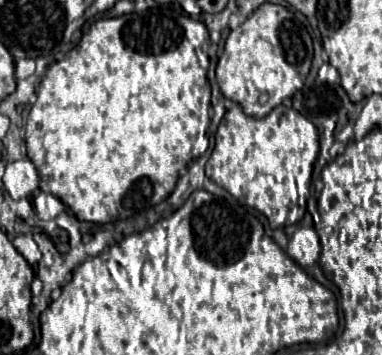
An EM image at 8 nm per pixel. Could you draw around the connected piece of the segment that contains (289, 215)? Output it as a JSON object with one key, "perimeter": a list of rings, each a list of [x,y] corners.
{"perimeter":[[[238,105],[226,111],[216,131],[216,145],[205,166],[205,174],[232,197],[258,209],[270,221],[272,229],[299,222],[306,213],[306,202],[310,194],[310,183],[314,161],[318,157],[318,131],[300,115],[296,109],[278,105],[272,113],[262,119],[254,119],[242,113]]]}

